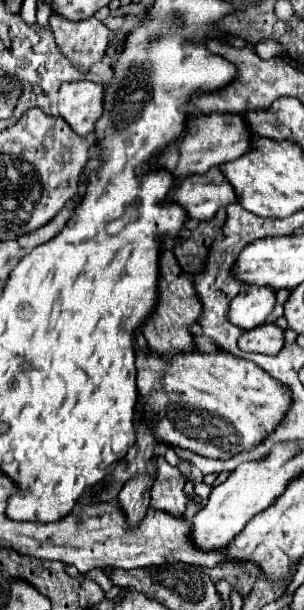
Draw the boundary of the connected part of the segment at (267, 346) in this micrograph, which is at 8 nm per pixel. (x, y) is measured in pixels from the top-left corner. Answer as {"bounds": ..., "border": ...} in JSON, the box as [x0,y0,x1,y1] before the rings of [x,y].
{"bounds":[238,323,284,355],"border":[[[264,323],[258,329],[244,331],[244,335],[238,339],[238,347],[242,351],[276,355],[284,347],[284,329],[280,329],[276,323]]]}

